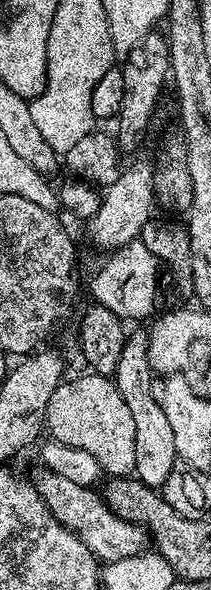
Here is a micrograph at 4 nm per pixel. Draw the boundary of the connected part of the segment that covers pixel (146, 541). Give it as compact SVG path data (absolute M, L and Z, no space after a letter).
M42 469L34 477L38 494L59 523L76 533L77 537L102 563L122 561L148 551L151 544L149 532L136 521L124 519L114 513L104 501L102 493L94 487L76 485L49 469Z

